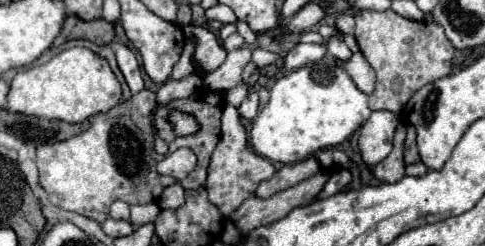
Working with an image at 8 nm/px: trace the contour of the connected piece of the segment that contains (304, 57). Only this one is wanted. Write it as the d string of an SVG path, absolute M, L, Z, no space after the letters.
M299 42L299 44L287 54L285 68L295 70L295 68L301 68L301 66L307 66L307 64L311 64L311 62L321 60L325 54L327 54L327 44L301 44L301 42Z

